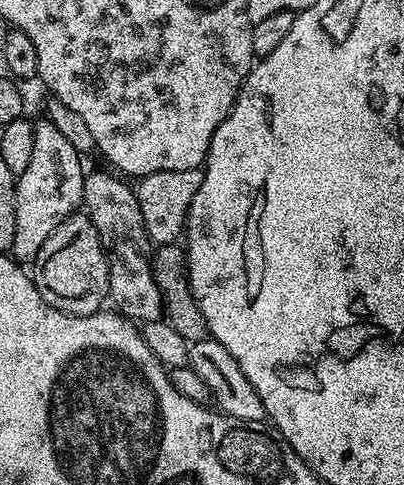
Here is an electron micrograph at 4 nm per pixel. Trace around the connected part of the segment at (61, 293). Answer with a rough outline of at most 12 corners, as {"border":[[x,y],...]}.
{"border":[[75,212],[44,240],[32,277],[62,314],[88,316],[110,292],[92,220]]}

